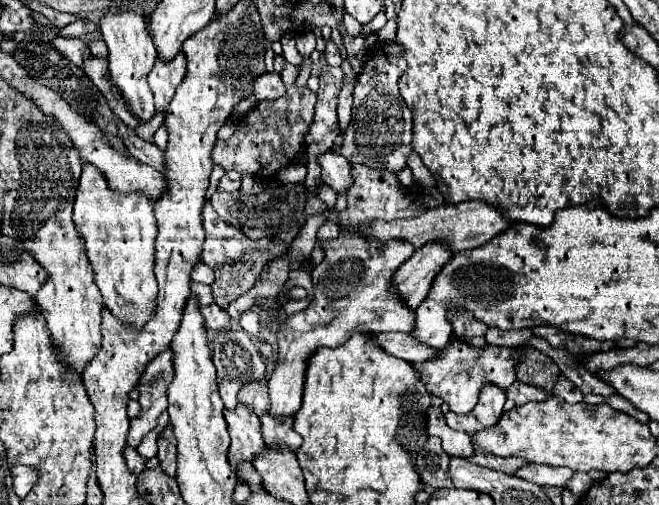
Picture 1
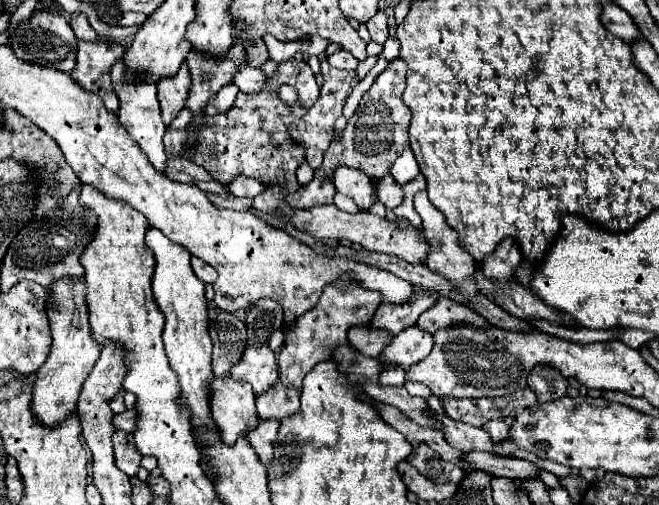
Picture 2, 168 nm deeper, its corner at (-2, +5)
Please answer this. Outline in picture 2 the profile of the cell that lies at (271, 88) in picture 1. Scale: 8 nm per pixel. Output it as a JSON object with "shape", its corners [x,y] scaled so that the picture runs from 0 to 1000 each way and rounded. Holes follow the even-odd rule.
{"shape":[[[366,129],[363,141],[354,149],[354,164],[369,180],[369,184],[390,184],[390,176],[399,176],[402,149],[396,137]]]}

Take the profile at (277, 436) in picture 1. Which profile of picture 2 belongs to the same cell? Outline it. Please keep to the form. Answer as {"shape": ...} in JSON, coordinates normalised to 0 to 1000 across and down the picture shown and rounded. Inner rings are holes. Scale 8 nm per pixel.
{"shape":[[[420,754],[411,770],[390,782],[390,818],[396,830],[420,830],[439,826],[454,814],[454,774],[445,766],[432,766]]]}

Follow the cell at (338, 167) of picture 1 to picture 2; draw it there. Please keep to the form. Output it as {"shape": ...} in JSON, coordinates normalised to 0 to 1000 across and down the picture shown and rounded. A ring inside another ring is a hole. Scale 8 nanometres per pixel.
{"shape":[[[514,331],[508,339],[505,362],[508,362],[511,382],[520,382],[520,386],[533,390],[548,418],[560,418],[560,410],[572,398],[563,354],[554,343],[545,343],[542,335]]]}

